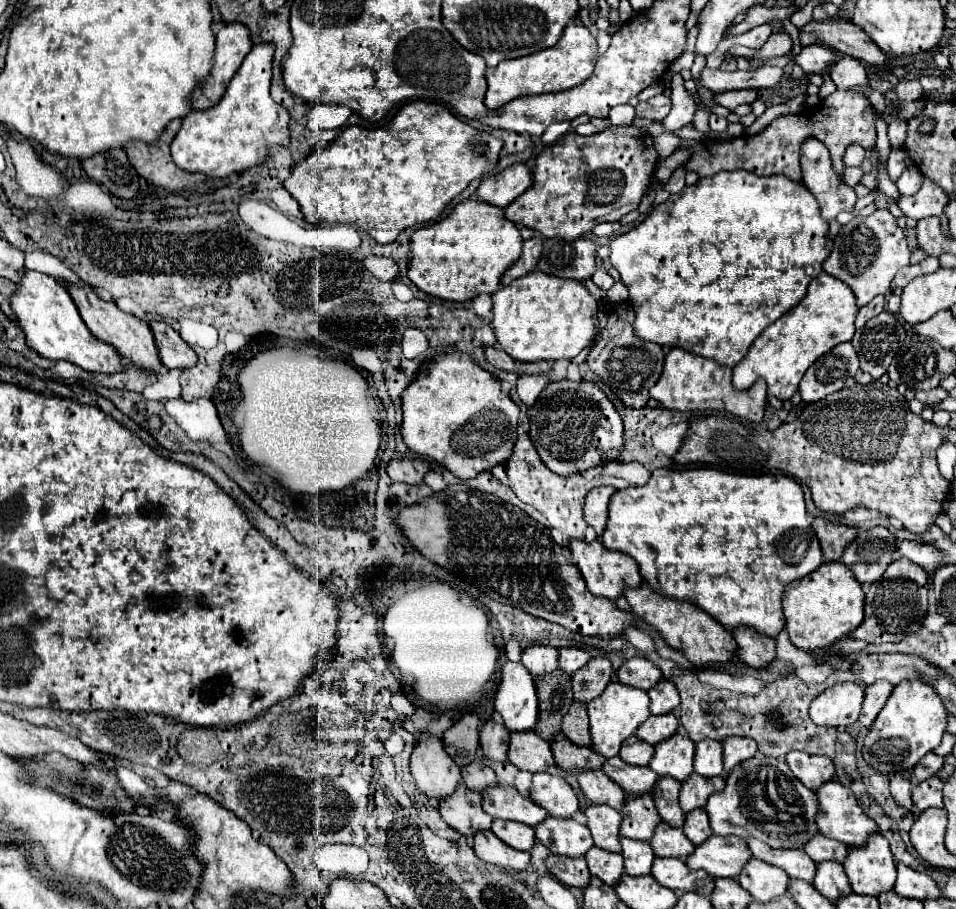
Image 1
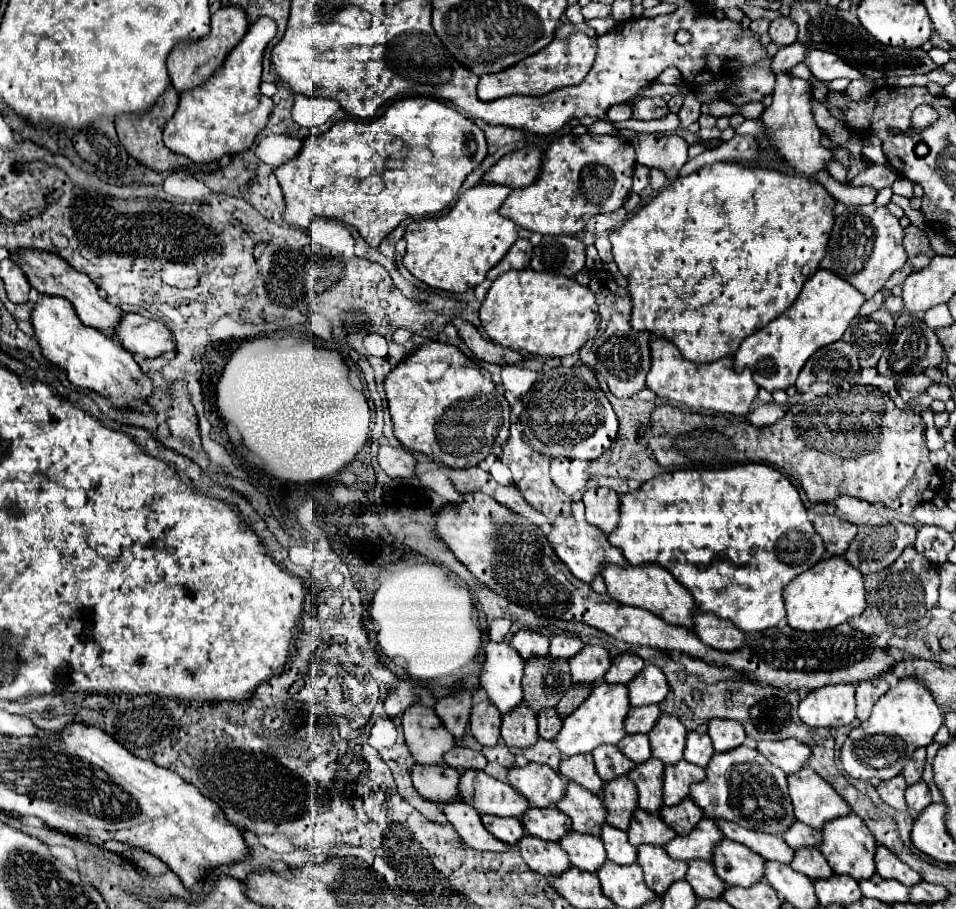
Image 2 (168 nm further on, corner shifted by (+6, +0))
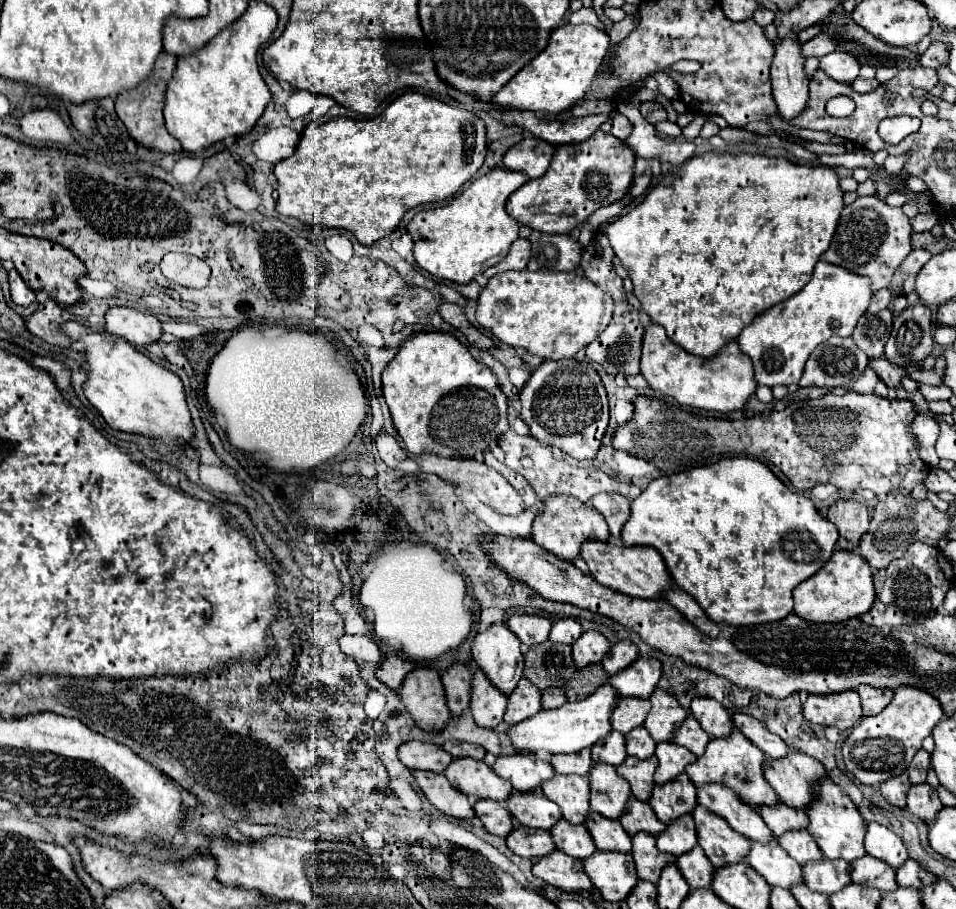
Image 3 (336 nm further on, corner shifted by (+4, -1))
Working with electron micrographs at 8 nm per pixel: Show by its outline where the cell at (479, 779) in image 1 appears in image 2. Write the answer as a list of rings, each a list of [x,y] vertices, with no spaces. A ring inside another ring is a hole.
[[[455,745],[449,753],[445,753],[445,763],[459,771],[465,771],[465,769],[485,769],[487,759],[483,757],[481,751]]]

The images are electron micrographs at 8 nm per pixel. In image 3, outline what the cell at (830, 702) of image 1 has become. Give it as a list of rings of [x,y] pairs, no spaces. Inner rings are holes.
[[[857,690],[835,694],[809,694],[803,704],[803,716],[819,726],[835,726],[849,730],[861,720],[861,702]]]

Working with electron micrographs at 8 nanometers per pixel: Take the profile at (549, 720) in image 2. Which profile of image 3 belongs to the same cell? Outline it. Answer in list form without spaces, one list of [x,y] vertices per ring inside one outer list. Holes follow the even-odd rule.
[[[551,688],[551,690],[543,692],[543,708],[545,708],[545,710],[563,706],[563,702],[565,702],[565,692],[563,692],[563,688]]]

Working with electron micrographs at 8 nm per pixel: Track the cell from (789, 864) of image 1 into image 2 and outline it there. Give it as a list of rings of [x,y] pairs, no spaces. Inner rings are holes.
[[[717,821],[717,825],[721,827],[721,831],[727,839],[747,845],[749,849],[753,849],[755,853],[759,853],[765,859],[779,861],[785,865],[789,865],[793,859],[793,849],[789,849],[789,845],[785,845],[781,835],[769,835],[769,833],[745,829],[741,825],[733,825],[733,821]]]

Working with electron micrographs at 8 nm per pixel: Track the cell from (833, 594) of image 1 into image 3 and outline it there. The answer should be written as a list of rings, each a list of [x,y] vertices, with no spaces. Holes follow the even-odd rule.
[[[835,550],[831,560],[817,574],[807,578],[793,590],[793,600],[795,600],[795,614],[807,622],[827,624],[861,616],[869,612],[875,600],[873,572],[867,566],[867,562],[863,562],[863,558],[859,558],[857,554]]]

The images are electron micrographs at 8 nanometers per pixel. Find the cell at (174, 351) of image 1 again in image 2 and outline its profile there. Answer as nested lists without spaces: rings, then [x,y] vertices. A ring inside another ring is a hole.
[[[137,313],[123,315],[123,321],[119,323],[115,337],[131,353],[141,353],[149,359],[175,349],[173,335],[165,327],[165,323]]]

